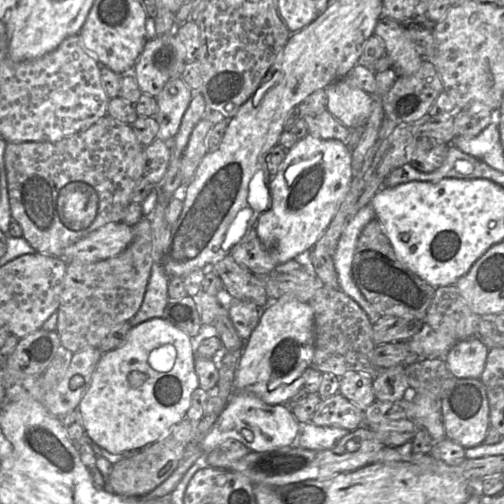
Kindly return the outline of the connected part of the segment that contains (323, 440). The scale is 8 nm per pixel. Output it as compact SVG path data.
M311 422L300 423L300 433L294 445L303 449L322 451L331 449L348 430L337 427L317 426Z

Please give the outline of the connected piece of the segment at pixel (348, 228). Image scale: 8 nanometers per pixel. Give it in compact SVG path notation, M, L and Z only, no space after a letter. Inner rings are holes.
M367 204L359 209L347 221L333 253L333 262L337 272L339 289L365 311L372 324L379 320L379 315L373 310L355 284L351 266L361 231L373 219L376 219L376 215L371 204Z

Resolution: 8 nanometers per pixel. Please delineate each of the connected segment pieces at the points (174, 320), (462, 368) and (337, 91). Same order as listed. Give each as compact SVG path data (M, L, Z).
M193 297L171 300L164 310L163 318L187 333L191 338L197 336L201 330L200 313Z
M477 337L458 341L445 355L444 361L456 378L480 379L489 348Z
M349 76L325 89L326 110L347 128L363 127L373 110L373 96L360 89Z

